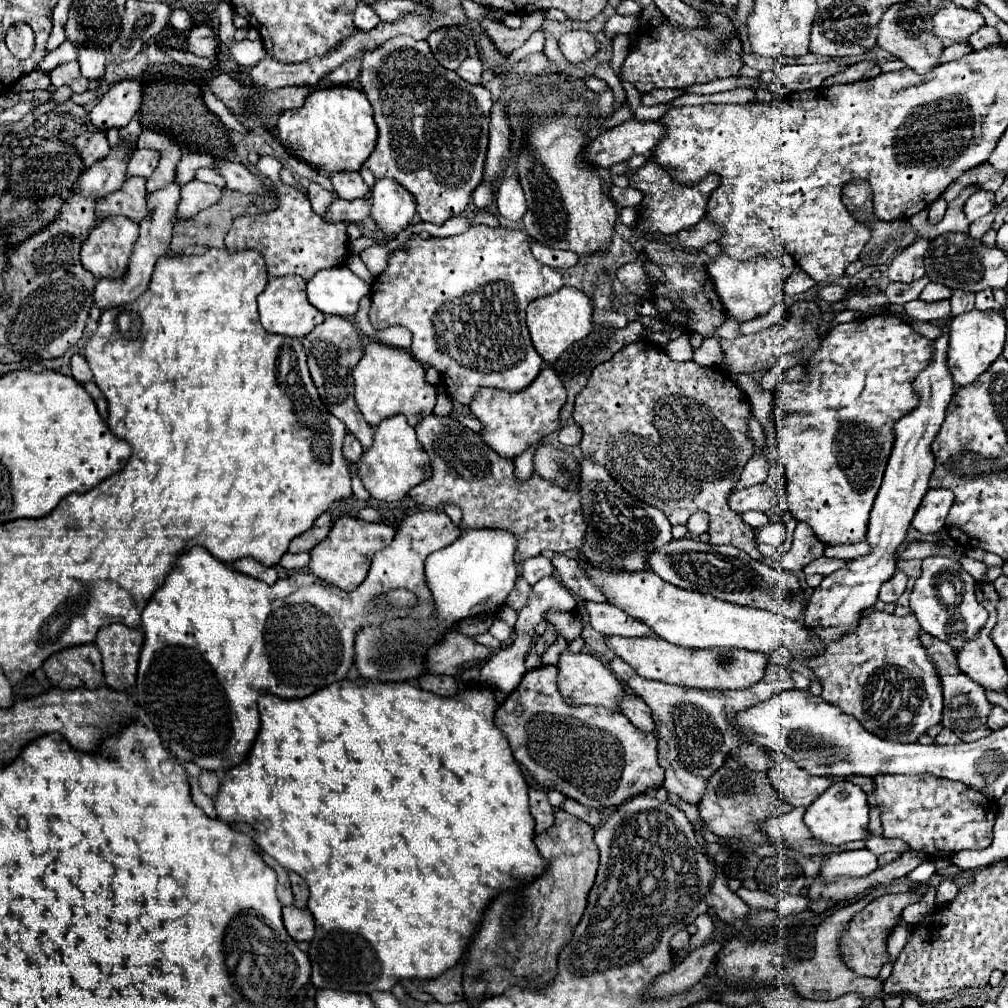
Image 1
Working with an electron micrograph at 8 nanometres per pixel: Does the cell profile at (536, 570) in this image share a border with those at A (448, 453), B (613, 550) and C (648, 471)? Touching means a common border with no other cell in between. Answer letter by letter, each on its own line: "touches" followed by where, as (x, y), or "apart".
A: touches (529, 557)
B: apart
C: apart

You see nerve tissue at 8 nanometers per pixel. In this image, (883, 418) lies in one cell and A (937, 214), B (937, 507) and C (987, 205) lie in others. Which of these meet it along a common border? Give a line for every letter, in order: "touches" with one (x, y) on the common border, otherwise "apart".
A: apart
B: apart
C: apart

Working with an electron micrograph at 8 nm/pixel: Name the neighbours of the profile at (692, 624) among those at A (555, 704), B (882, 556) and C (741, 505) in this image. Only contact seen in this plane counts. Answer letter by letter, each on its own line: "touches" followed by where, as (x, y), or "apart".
A: apart
B: touches (804, 624)
C: apart

